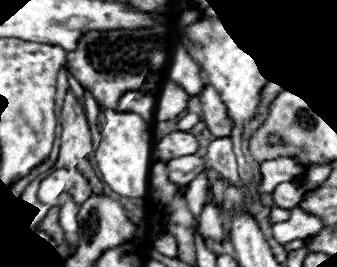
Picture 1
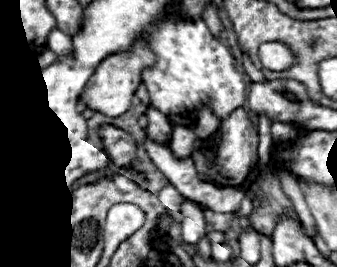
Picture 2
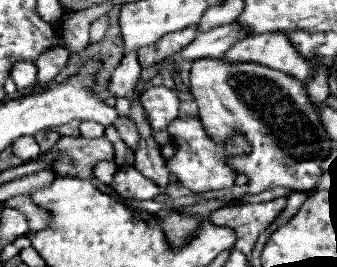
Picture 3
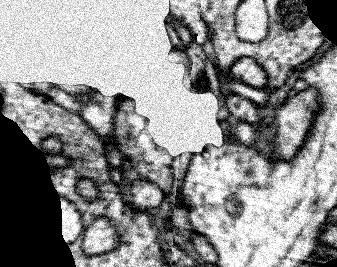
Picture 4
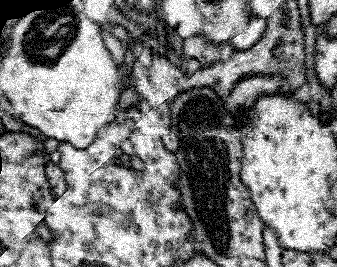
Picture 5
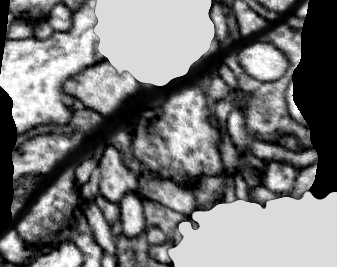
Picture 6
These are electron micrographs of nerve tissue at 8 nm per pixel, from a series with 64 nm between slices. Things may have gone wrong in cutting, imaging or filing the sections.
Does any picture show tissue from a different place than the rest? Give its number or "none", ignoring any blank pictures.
5

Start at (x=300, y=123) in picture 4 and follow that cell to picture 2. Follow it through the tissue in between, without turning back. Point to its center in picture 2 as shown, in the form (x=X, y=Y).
(x=109, y=88)

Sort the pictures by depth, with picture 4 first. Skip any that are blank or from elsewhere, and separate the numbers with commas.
4, 6, 2, 1, 3

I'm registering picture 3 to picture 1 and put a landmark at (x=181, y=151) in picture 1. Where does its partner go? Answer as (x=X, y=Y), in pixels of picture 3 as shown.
(x=155, y=106)

